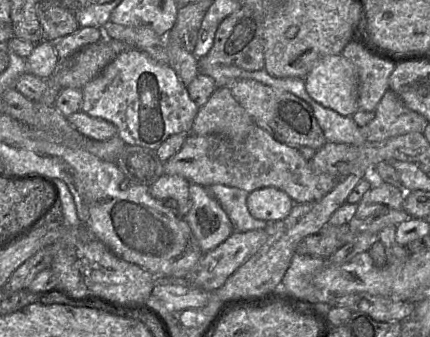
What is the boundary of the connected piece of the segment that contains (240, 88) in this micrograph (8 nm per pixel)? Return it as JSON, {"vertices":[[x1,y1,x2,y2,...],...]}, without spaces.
{"vertices":[[254,79,235,80,225,87,230,89,233,97,245,109,254,123,278,141,298,149,310,147,316,151,328,142,311,106,294,94]]}

